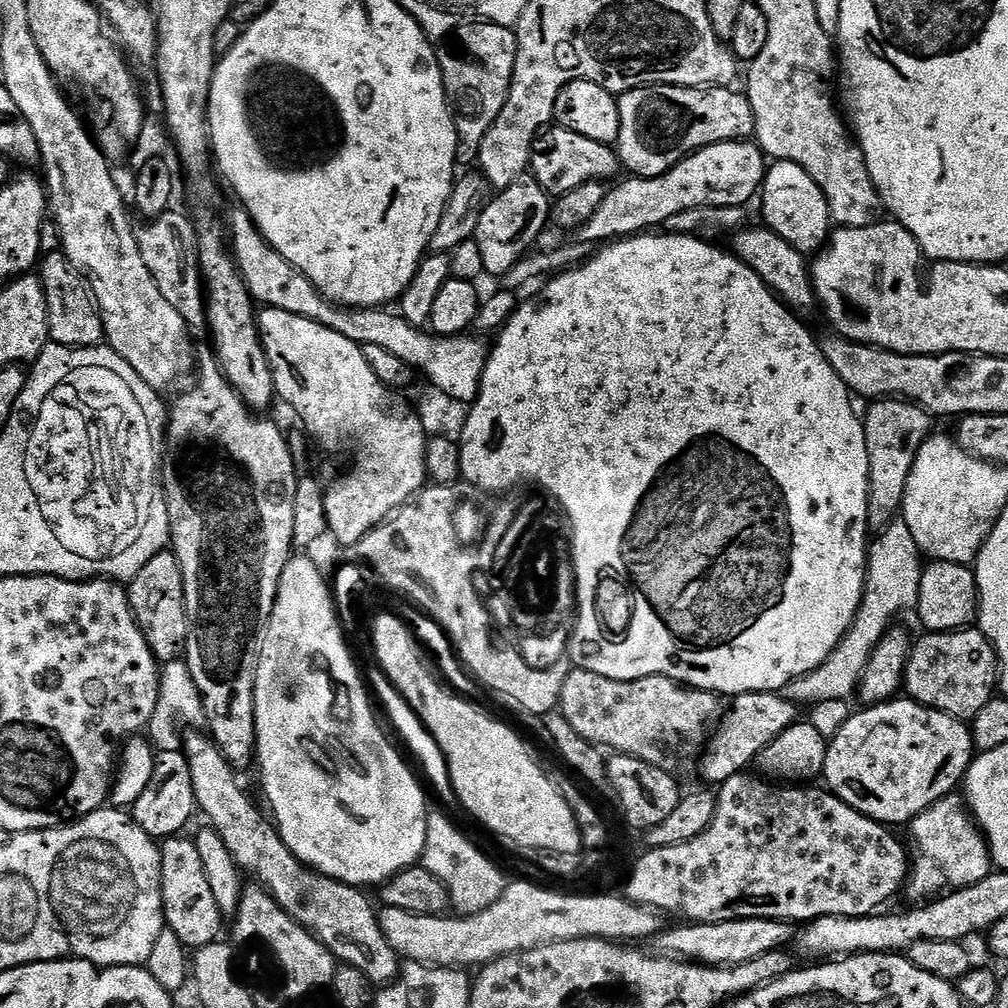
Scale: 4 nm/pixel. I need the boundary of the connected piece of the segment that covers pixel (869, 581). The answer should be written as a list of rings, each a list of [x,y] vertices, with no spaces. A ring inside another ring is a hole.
[[[893,522],[871,541],[868,549],[868,571],[864,573],[864,597],[860,603],[858,614],[850,626],[850,630],[842,638],[839,646],[833,650],[813,672],[808,672],[796,680],[791,680],[781,688],[779,696],[786,702],[797,706],[813,706],[834,699],[849,699],[852,692],[860,687],[860,679],[882,638],[897,623],[896,620],[904,611],[915,609],[920,593],[922,553],[918,542],[914,542],[914,534],[910,534],[910,526],[902,522]]]

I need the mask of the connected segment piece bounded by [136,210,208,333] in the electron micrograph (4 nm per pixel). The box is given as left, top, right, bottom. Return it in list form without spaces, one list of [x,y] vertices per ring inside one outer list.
[[[177,210],[163,212],[157,220],[145,223],[136,228],[138,250],[142,254],[142,262],[146,262],[146,270],[158,282],[158,290],[162,290],[162,298],[182,314],[189,329],[193,333],[204,332],[208,327],[208,306],[202,277],[200,275],[200,249],[196,246],[196,230],[193,221]]]

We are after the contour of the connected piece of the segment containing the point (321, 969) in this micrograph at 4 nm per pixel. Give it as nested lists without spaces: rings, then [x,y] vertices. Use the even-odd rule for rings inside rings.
[[[259,886],[245,887],[240,895],[240,905],[236,908],[234,917],[236,925],[230,928],[230,936],[264,936],[276,952],[280,952],[280,960],[284,960],[284,968],[288,968],[288,976],[292,976],[292,988],[287,988],[283,995],[296,996],[296,992],[304,992],[304,988],[312,988],[312,984],[324,984],[328,976],[334,978],[338,967],[338,961],[332,955],[331,950],[324,945],[312,932],[307,932],[301,924],[278,902],[265,888]]]

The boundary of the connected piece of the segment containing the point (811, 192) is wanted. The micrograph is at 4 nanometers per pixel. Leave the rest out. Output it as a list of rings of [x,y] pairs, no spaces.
[[[777,160],[765,171],[764,186],[758,196],[758,204],[764,207],[763,223],[774,234],[786,238],[794,250],[816,254],[827,245],[834,228],[832,211],[814,178],[794,162]]]

